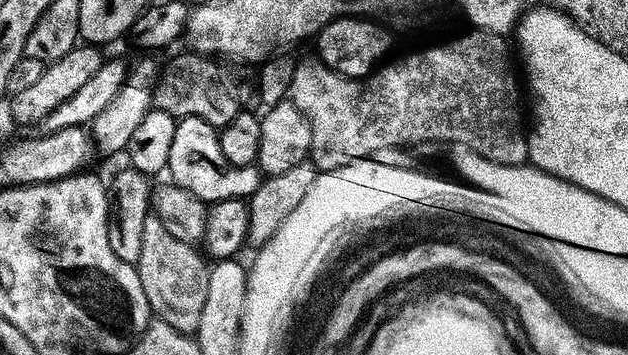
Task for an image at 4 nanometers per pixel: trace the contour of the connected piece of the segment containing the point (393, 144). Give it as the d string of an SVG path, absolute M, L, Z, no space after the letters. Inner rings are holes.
M468 33L472 34L460 34L445 42L428 42L397 62L389 61L367 81L356 81L337 74L319 60L301 61L294 72L290 100L300 109L302 116L310 120L310 161L317 171L340 169L364 159L375 159L401 148L417 148L425 143L455 144L499 166L529 165L530 134L526 122L524 126L524 102L520 99L522 78L517 63L516 66L512 63L512 54L504 43L507 41L498 34Z

